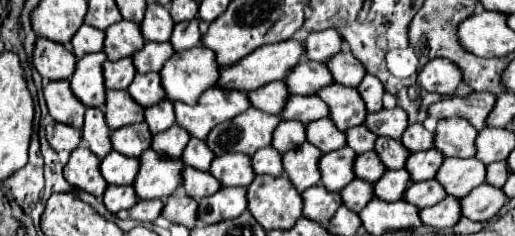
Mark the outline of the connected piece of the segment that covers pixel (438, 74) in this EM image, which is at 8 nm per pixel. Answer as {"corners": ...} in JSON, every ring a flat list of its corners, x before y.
{"corners":[[444,57,428,61,424,69,418,73,418,85,434,93,452,95,460,83,462,83,462,69,458,69,456,63]]}

